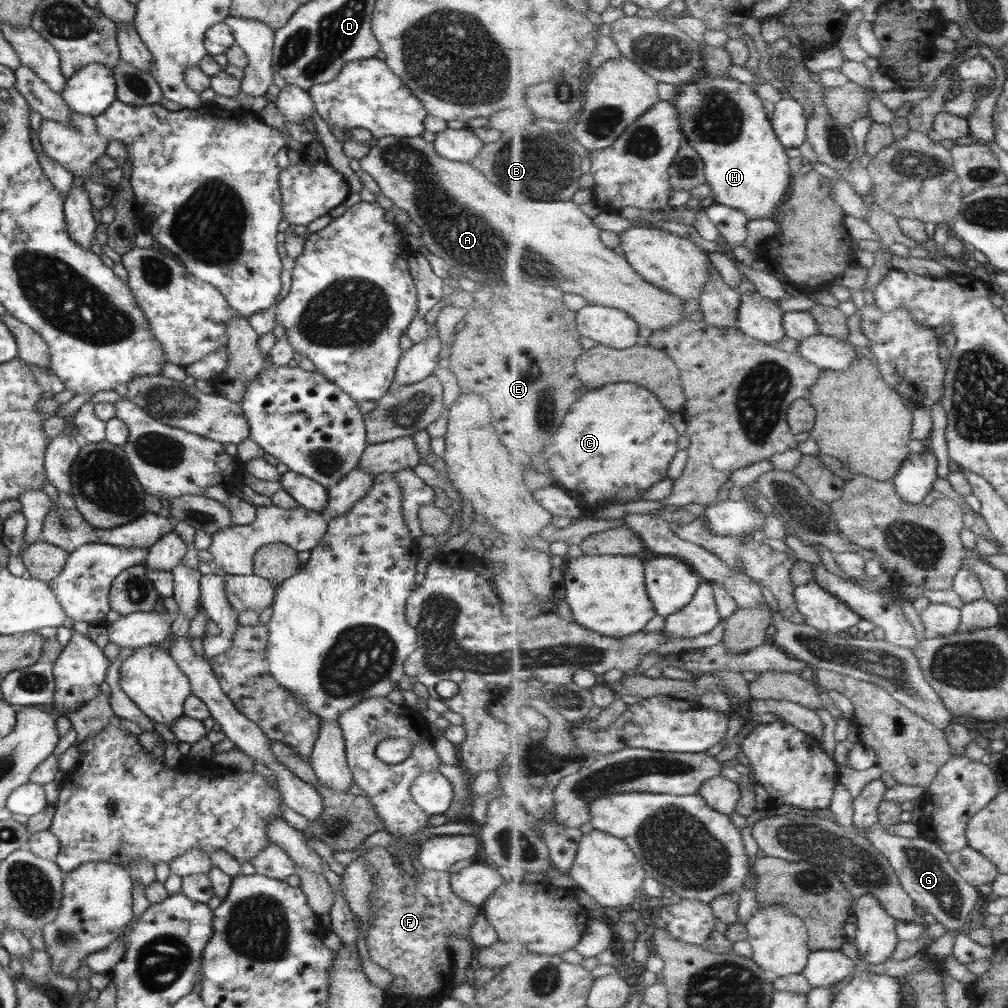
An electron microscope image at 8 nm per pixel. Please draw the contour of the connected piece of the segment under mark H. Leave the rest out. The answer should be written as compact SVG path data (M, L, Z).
M704 73L696 81L677 87L673 102L680 113L680 127L685 140L693 145L705 161L706 183L711 186L714 202L741 210L749 220L773 219L780 206L787 204L793 194L793 174L789 156L781 144L772 120L765 112L761 98L753 86L729 77L712 77Z

